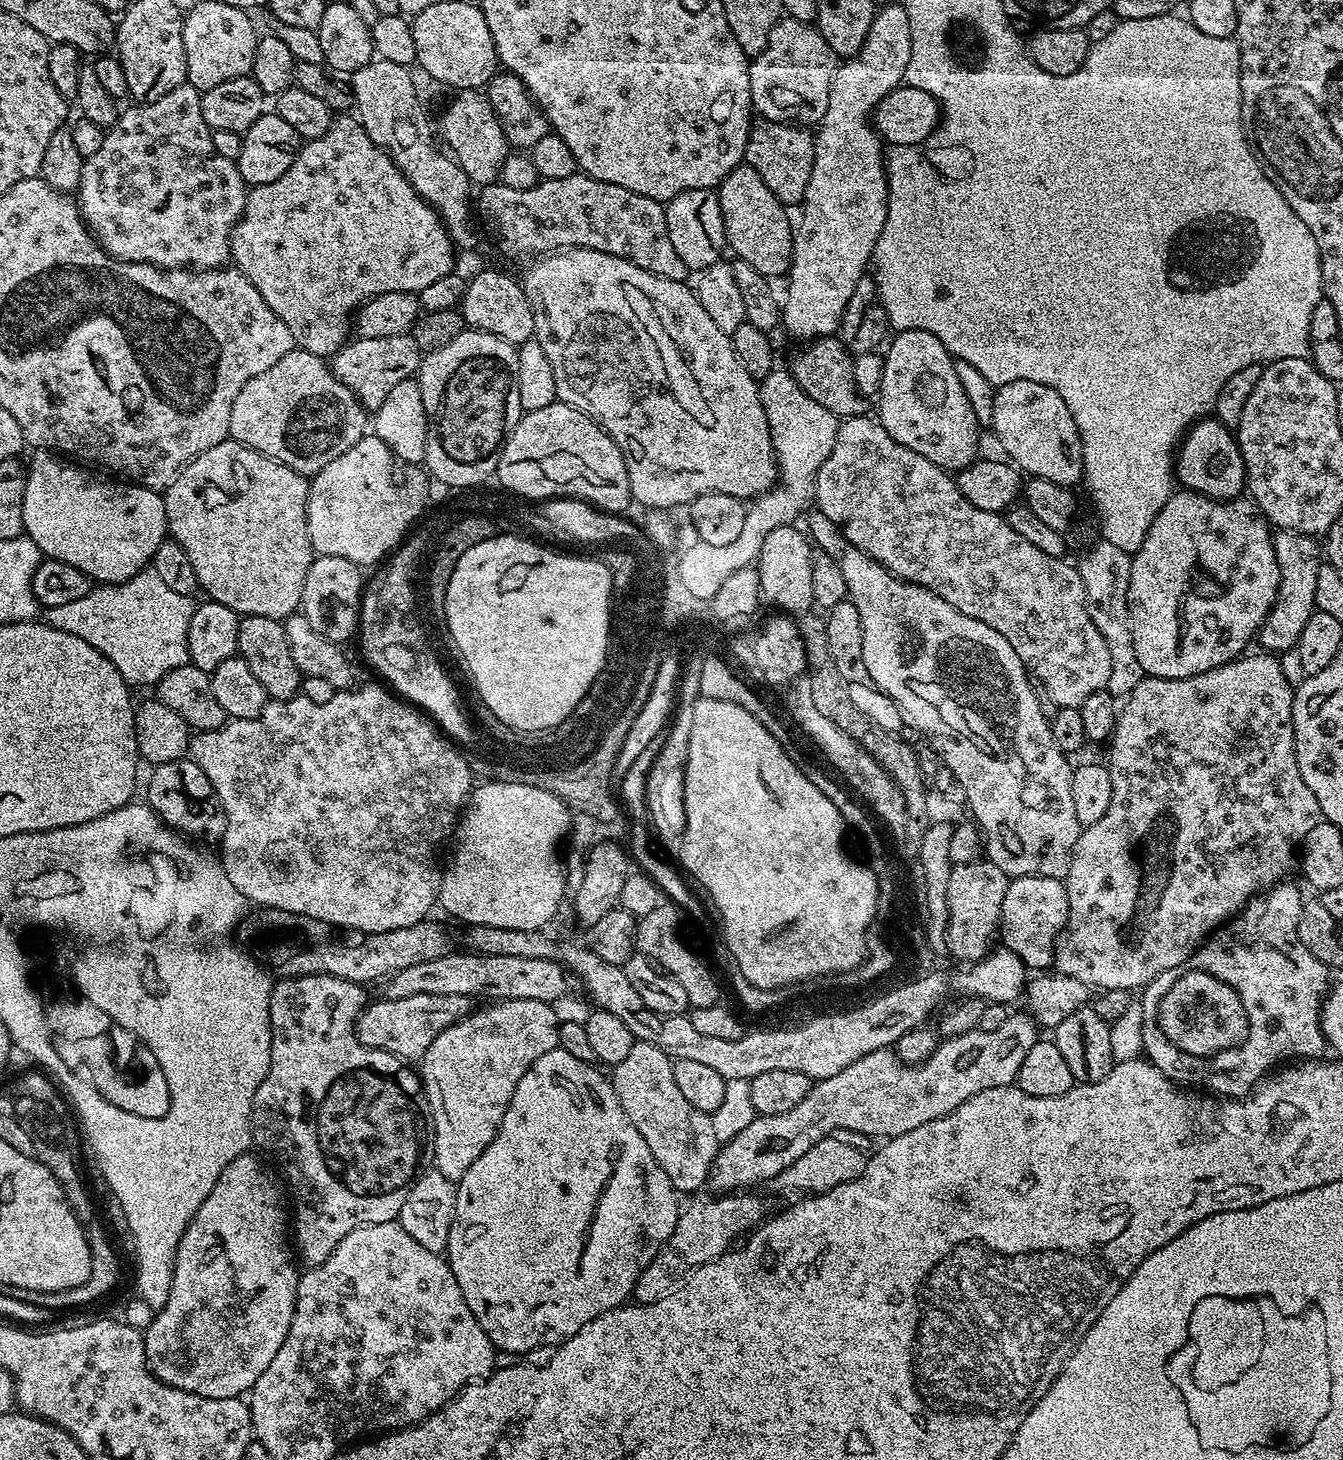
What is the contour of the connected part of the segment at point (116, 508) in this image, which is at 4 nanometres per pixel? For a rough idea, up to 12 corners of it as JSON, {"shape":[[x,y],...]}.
{"shape":[[47,450],[24,531],[97,585],[145,571],[163,495]]}

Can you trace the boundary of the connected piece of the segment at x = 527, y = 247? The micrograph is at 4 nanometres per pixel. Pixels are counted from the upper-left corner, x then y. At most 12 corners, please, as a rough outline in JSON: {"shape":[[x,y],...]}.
{"shape":[[577,170],[474,200],[497,250],[566,248],[689,279],[665,205]]}

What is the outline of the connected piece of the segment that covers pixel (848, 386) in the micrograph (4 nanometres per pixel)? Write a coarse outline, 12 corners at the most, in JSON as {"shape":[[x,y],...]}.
{"shape":[[835,335],[813,340],[790,375],[837,418],[863,416],[853,355]]}

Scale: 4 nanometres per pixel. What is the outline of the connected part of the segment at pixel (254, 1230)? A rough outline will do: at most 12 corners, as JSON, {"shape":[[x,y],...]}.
{"shape":[[259,1155],[178,1242],[143,1329],[163,1384],[251,1393],[301,1273]]}

